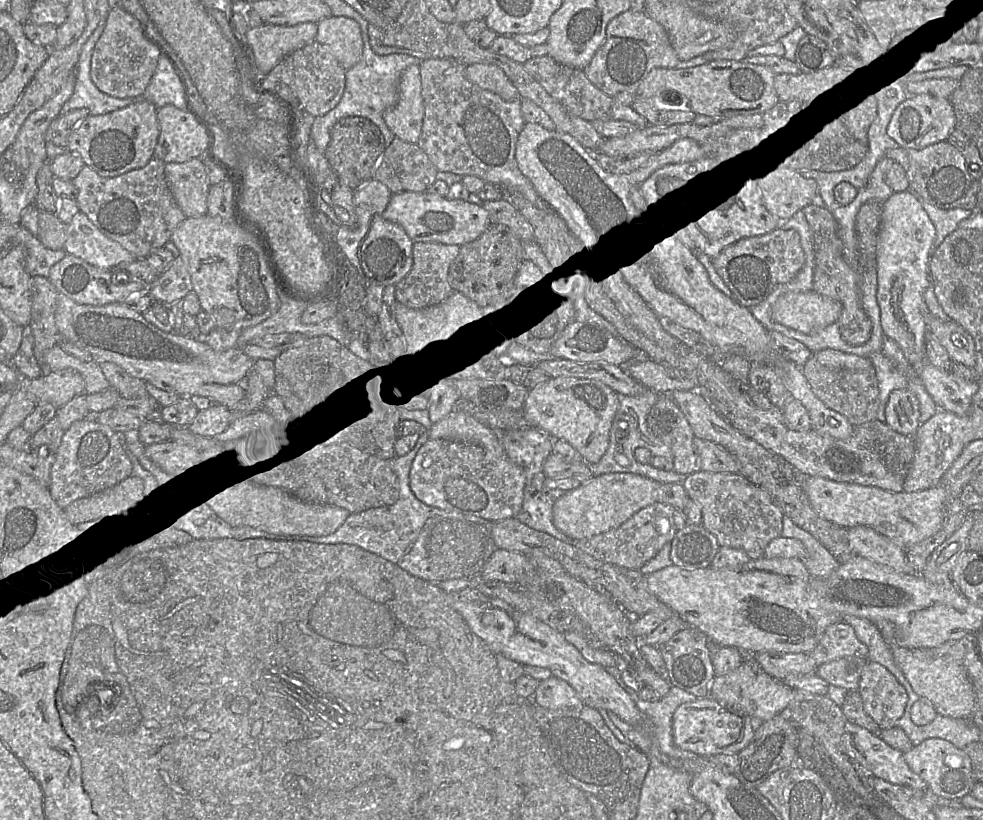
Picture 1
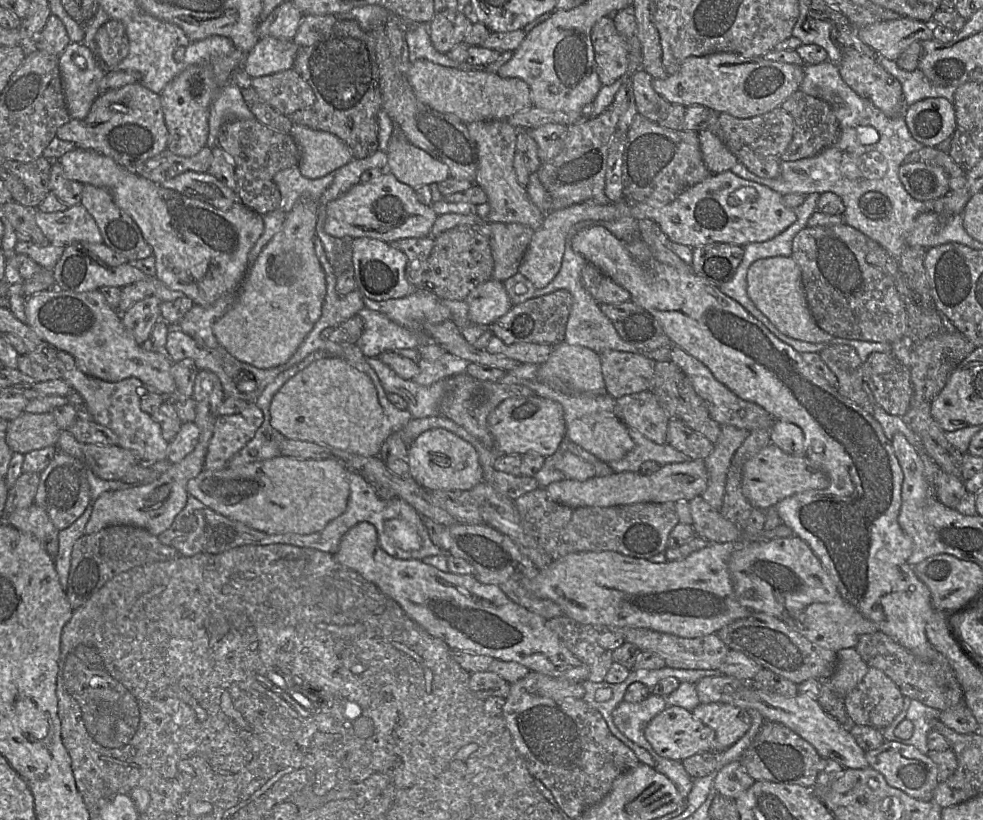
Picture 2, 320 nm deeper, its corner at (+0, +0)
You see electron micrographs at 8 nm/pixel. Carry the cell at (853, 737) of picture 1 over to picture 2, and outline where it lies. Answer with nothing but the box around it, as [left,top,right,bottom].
[695,675,869,769]

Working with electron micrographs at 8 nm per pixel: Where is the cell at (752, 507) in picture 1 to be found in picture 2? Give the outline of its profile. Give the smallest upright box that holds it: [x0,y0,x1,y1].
[701,426,749,510]

